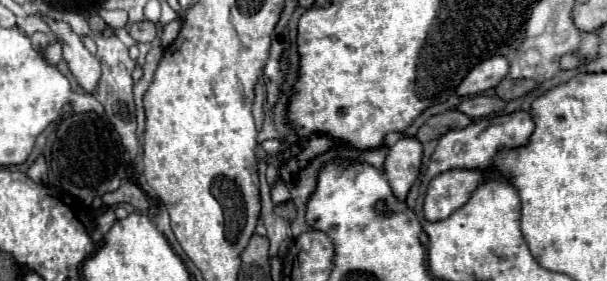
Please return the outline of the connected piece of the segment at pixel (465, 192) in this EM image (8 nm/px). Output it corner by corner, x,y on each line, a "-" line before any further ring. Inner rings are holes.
448,170
436,176
430,182
424,200
426,220
436,222
448,218
470,198
480,182
484,182
480,170

